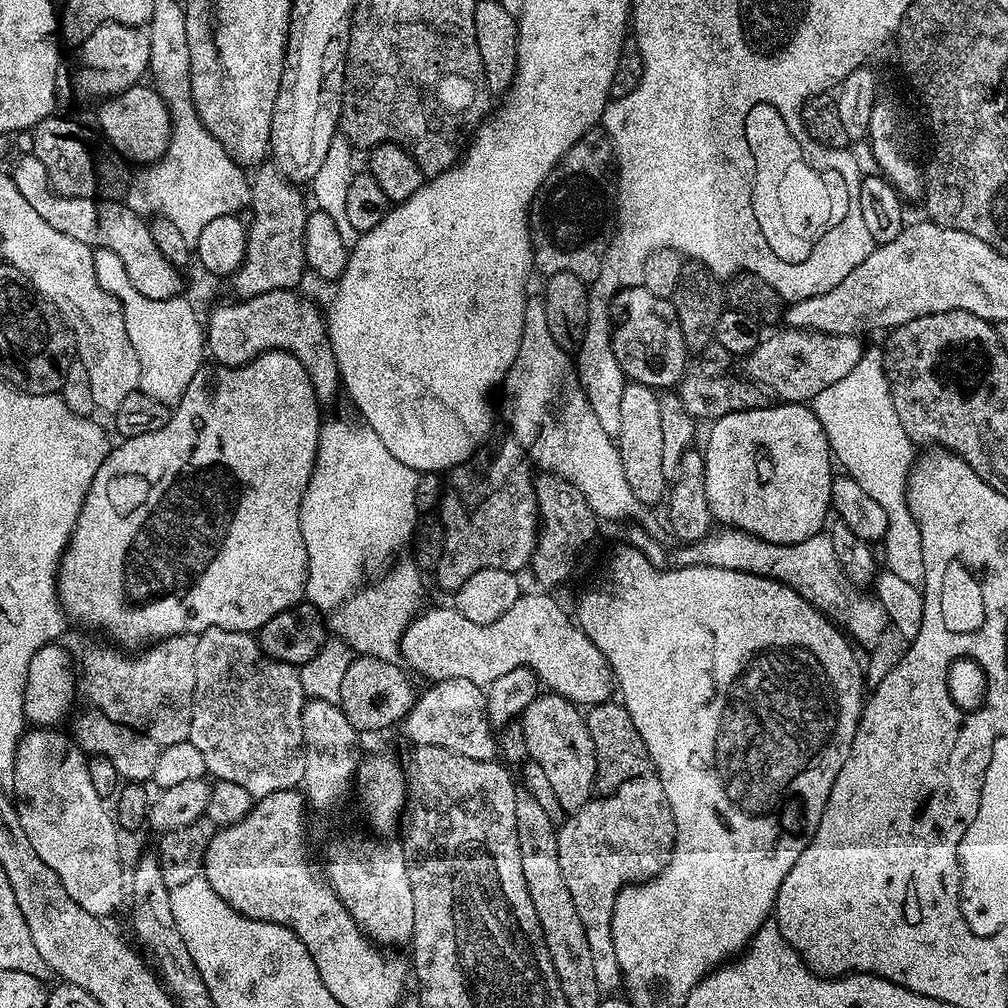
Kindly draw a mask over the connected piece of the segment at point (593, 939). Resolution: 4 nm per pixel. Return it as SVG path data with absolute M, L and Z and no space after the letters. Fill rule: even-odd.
M649 774L630 778L613 792L593 795L567 819L556 834L558 867L566 878L570 898L574 898L574 910L582 918L586 942L590 942L594 978L598 978L602 990L616 990L621 987L622 977L612 941L614 902L627 884L650 880L667 866L676 844L674 814L662 782Z

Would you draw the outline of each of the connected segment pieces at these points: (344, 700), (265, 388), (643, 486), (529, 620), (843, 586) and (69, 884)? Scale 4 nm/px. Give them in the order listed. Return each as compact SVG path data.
M353 655L343 677L339 706L357 733L380 732L395 724L397 727L407 716L418 692L417 689L412 689L412 680L403 670L405 671L396 660Z
M261 352L248 364L233 368L215 362L201 366L198 374L190 378L190 386L186 386L180 401L172 408L172 417L166 426L162 426L162 430L153 430L151 434L121 439L121 444L109 451L98 474L94 474L94 482L82 502L78 522L60 560L60 570L56 573L56 594L64 607L65 617L69 621L77 620L88 628L105 628L117 640L117 645L144 646L149 642L165 640L168 636L187 632L199 634L208 628L252 634L270 622L274 614L282 614L282 610L301 603L306 596L304 587L308 581L308 555L306 542L302 538L300 507L316 465L322 423L320 408L322 401L317 398L302 362L292 352Z
M625 383L622 390L622 403L618 434L615 436L616 447L620 450L622 458L622 470L626 470L626 482L630 482L630 490L634 492L634 498L638 502L655 506L663 501L666 496L666 477L662 470L662 416L658 414L657 389L645 384Z
M525 591L502 618L489 624L470 622L454 606L425 607L408 623L400 639L403 663L410 664L430 682L466 678L481 686L491 686L510 670L529 668L545 689L565 696L577 706L605 703L614 692L608 659L590 642L575 619L564 613L552 594L540 592Z
M716 526L701 540L684 542L679 547L677 552L669 551L668 567L714 566L718 570L742 570L771 580L781 580L839 625L861 649L864 647L864 650L870 650L874 642L882 638L882 630L890 626L887 612L875 595L868 593L867 596L864 593L867 591L850 582L850 578L842 570L838 554L834 554L834 542L830 542L827 531L814 534L814 538L806 538L806 542L779 544L766 542L737 528Z
M36 726L20 737L14 762L16 777L11 789L16 813L22 822L22 830L26 830L26 838L30 838L30 846L34 846L34 854L58 874L70 898L74 898L88 914L108 918L126 900L126 868L124 872L120 865L121 833L109 805L108 808L104 805L107 804L105 797L100 796L98 790L94 790L94 782L90 782L89 757L71 735L63 736L56 731L60 730Z

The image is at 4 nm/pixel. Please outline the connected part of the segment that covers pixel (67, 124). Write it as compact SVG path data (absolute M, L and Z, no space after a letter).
M53 114L31 129L30 152L42 160L53 189L61 195L123 201L128 195L129 165L105 140L104 133L92 128L80 120Z

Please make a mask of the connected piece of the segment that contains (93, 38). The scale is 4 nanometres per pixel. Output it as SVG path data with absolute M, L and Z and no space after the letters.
M111 20L94 34L87 36L75 49L76 65L72 68L72 84L84 96L111 98L127 88L137 87L140 75L148 72L150 46L148 37L139 27L131 24L119 24Z

